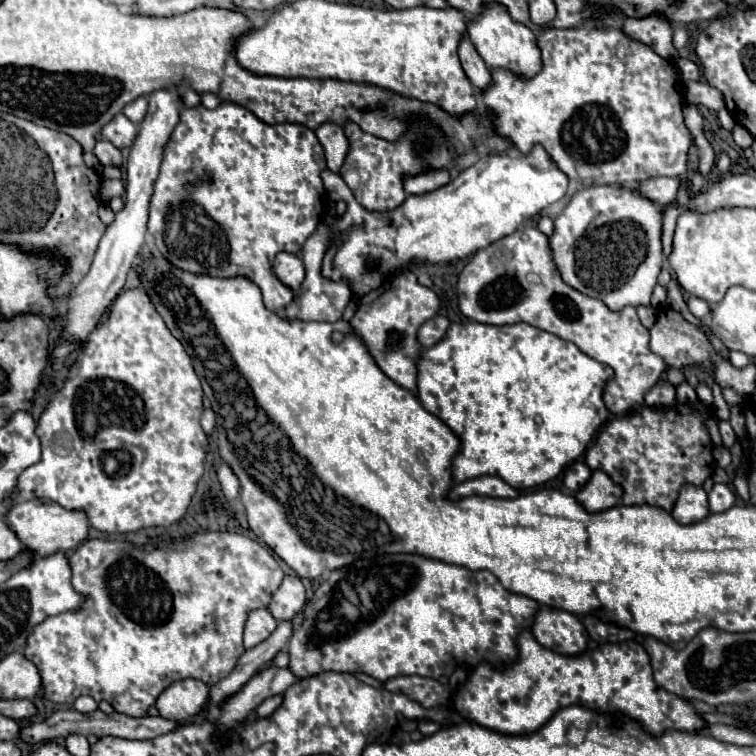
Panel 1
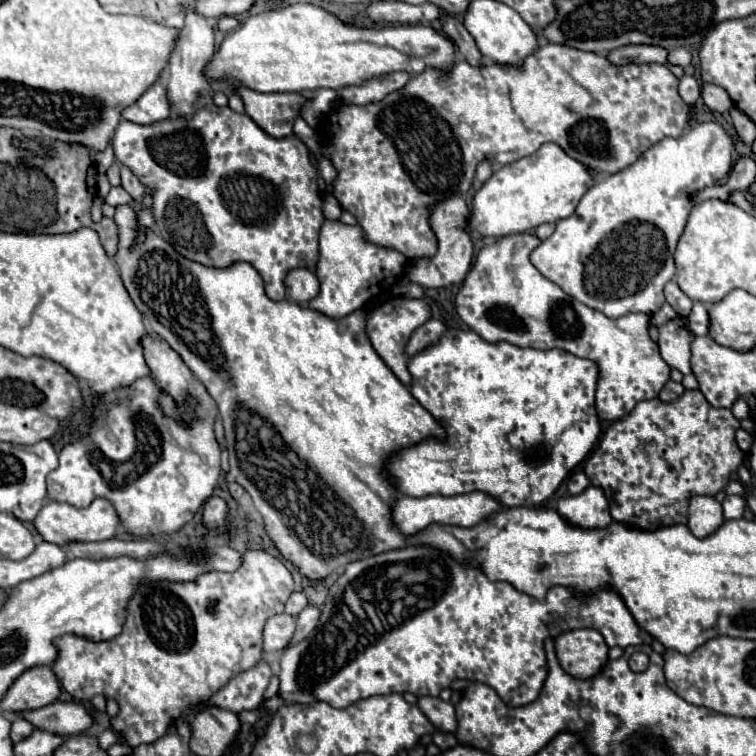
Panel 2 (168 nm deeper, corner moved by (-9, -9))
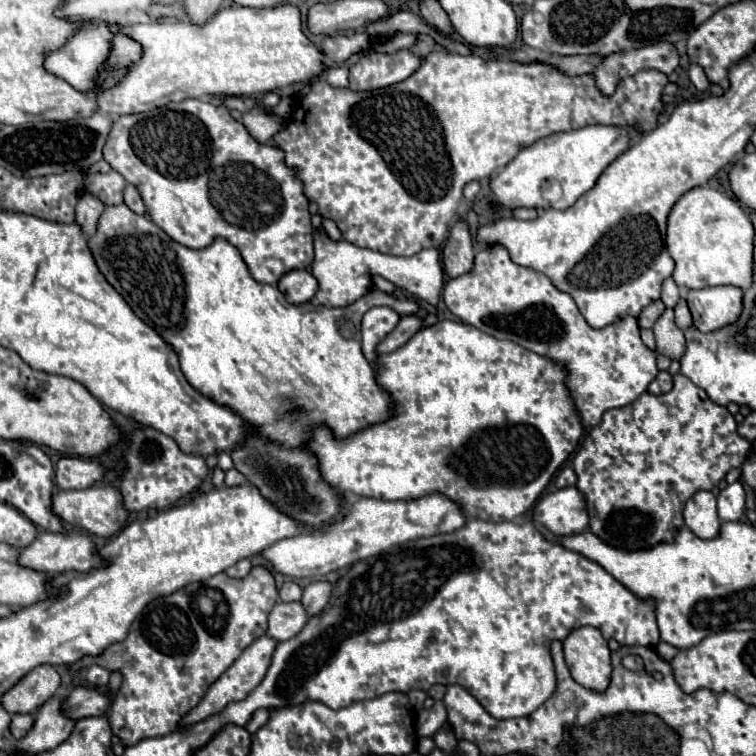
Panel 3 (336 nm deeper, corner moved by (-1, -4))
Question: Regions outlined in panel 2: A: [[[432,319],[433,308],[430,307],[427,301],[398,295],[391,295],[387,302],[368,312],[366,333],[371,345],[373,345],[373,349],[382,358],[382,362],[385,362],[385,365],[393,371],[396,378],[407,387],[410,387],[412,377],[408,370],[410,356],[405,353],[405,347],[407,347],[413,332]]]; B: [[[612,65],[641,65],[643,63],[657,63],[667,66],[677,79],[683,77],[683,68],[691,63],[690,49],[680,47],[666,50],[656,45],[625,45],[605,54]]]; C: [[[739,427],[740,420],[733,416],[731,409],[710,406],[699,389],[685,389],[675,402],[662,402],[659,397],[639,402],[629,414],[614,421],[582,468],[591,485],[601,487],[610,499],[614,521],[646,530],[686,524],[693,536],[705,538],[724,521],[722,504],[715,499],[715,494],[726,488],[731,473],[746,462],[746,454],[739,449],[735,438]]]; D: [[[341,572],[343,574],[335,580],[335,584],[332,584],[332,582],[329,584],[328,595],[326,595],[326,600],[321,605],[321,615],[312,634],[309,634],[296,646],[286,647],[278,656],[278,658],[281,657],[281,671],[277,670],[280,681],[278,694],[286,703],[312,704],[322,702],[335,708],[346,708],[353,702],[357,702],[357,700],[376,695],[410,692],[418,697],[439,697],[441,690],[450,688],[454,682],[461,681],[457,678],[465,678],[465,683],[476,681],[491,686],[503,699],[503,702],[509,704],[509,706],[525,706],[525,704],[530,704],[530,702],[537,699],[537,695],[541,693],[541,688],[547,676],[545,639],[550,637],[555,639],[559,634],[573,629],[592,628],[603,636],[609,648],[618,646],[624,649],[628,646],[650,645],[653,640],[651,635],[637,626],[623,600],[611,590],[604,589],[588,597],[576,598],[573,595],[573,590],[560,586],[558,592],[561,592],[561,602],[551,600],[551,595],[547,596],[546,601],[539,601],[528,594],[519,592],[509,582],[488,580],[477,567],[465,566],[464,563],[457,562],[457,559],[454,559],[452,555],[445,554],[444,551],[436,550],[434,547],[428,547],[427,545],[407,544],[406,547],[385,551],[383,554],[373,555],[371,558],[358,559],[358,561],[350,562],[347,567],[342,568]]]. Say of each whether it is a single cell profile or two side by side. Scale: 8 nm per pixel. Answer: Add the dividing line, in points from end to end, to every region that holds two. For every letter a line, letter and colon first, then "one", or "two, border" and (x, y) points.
A: one
B: two, border (668, 50), (668, 61), (671, 64), (683, 67)
C: two, border (714, 497), (695, 493), (688, 500), (686, 523)
D: one

